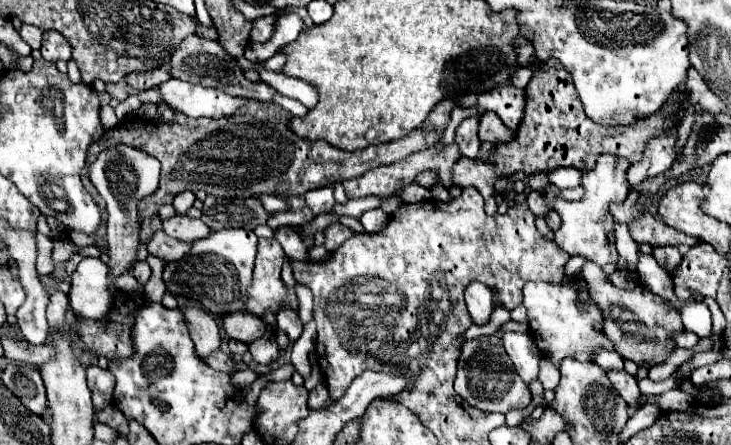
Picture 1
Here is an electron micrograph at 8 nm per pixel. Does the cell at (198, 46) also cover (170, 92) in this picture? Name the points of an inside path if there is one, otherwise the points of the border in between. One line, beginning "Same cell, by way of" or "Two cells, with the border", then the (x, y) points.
Two cells, with the border (171, 78), (197, 83), (204, 87), (216, 88), (228, 95), (247, 100)

